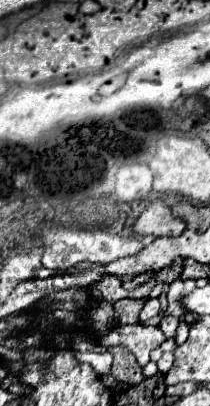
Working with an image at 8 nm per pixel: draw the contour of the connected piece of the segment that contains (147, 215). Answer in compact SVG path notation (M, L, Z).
M154 201L148 205L148 209L138 217L138 221L132 227L134 235L140 237L180 237L186 225L182 219L176 219L162 201Z

